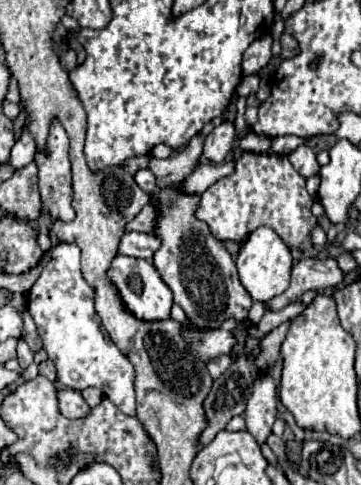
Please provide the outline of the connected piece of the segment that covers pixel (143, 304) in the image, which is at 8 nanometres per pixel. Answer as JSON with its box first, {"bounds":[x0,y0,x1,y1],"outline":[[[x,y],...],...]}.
{"bounds":[108,255,172,321],"outline":[[[116,255],[112,259],[112,265],[108,269],[108,279],[116,287],[124,307],[128,313],[132,313],[136,319],[142,321],[162,321],[170,317],[172,307],[172,291],[158,275],[156,267],[148,259],[136,259],[136,257],[124,257]]]}

